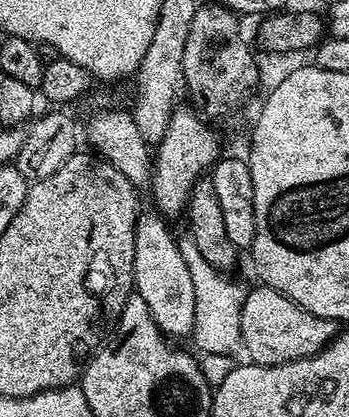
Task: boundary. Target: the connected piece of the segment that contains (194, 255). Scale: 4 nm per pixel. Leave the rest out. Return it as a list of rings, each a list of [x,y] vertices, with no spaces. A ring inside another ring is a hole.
[[[189,234],[178,240],[180,254],[184,254],[184,266],[188,266],[188,274],[192,274],[192,290],[196,293],[196,318],[192,341],[202,352],[210,356],[234,356],[243,351],[240,318],[246,301],[247,285],[233,280],[223,269],[212,266],[212,262],[200,254],[196,242],[192,242]]]

